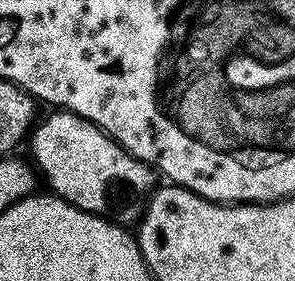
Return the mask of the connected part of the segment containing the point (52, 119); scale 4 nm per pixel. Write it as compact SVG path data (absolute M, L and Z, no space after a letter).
M50 111L28 134L29 160L40 174L44 185L56 197L95 213L123 227L141 218L144 202L155 188L156 173L151 166L136 159L100 127L69 111Z

